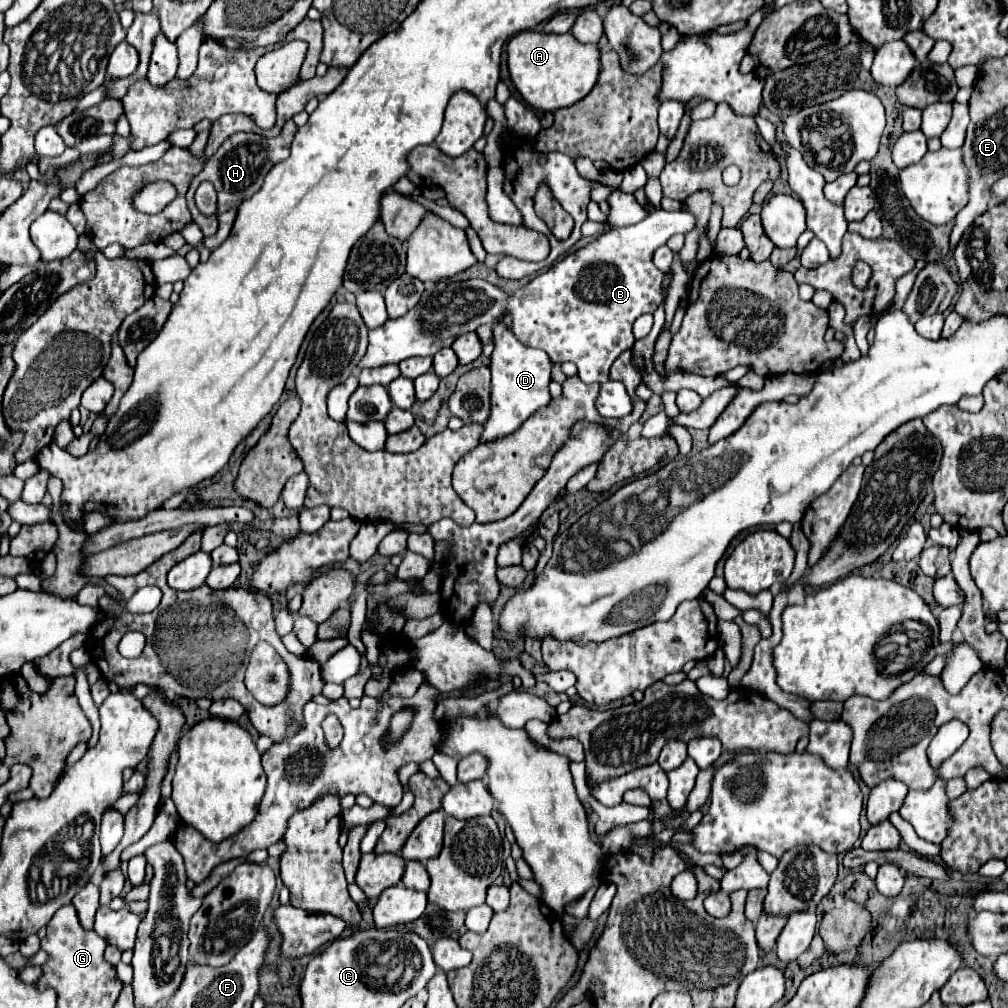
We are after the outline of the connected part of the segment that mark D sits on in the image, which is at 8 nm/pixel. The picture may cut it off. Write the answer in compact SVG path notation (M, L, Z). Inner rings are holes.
M496 319L492 325L494 333L494 353L492 353L492 411L484 425L484 433L480 441L498 439L516 431L538 407L544 407L552 397L548 393L550 383L550 357L540 349L530 349L522 345L514 333L504 325L502 319Z

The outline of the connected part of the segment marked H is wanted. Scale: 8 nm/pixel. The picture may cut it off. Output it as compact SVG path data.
M290 119L290 121L284 123L282 133L280 133L278 137L266 139L266 137L262 137L262 135L258 135L258 133L234 133L234 135L230 135L230 137L218 147L218 151L206 161L204 169L200 171L200 175L196 175L196 177L192 179L192 185L190 185L188 195L186 195L186 199L188 199L188 209L190 209L190 213L192 213L192 219L194 219L194 221L198 223L198 227L202 229L204 237L210 237L210 235L216 233L216 229L218 229L218 219L216 219L214 215L212 215L212 217L206 217L206 215L202 215L202 213L198 211L198 207L196 207L196 203L194 203L194 191L198 189L198 185L200 185L202 181L210 181L210 183L216 187L216 191L218 191L218 211L220 211L220 213L224 213L224 211L228 211L228 209L232 209L232 207L238 207L244 199L252 197L252 195L262 187L266 173L268 173L276 163L288 159L288 155L290 155L290 143L292 143L292 139L294 139L294 135L296 135L296 129L298 129L298 127L296 127L294 121Z

